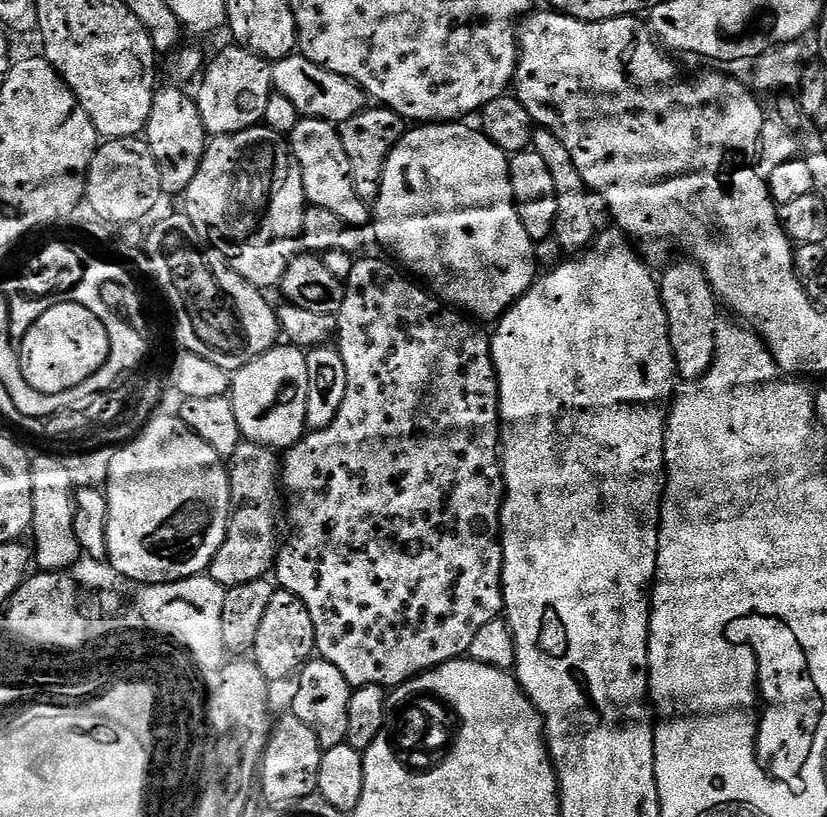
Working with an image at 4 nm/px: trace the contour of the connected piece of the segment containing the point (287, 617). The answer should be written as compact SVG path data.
M281 588L273 591L251 651L256 666L270 684L293 677L308 662L315 651L313 623L306 606L296 595Z

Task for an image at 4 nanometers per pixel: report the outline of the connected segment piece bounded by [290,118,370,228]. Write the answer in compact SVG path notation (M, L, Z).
M301 118L290 134L292 159L302 170L304 195L307 203L313 208L330 210L330 214L338 214L342 222L355 228L364 228L368 220L369 201L358 198L352 181L350 158L346 158L346 150L342 150L342 138L337 125L327 120Z

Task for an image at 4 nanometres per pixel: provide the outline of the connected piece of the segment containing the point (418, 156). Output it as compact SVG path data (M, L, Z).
M428 122L423 126L413 127L416 128L413 132L412 129L405 131L404 136L397 142L392 153L388 155L388 161L384 167L384 176L380 180L380 199L378 201L380 217L376 220L376 240L382 247L389 248L397 256L395 259L417 281L427 285L443 303L475 318L477 321L492 320L491 322L496 322L536 283L538 279L538 271L536 272L537 245L530 238L530 234L526 234L526 226L522 226L522 222L518 218L516 200L512 196L510 170L508 169L509 153L504 152L498 146L494 146L494 142L490 142L483 131L477 130L475 127L473 127L474 129L467 128L466 125L467 123L464 122Z

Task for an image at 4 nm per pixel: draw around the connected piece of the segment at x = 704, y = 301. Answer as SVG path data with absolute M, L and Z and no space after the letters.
M679 258L664 273L659 273L658 283L660 286L660 297L662 306L668 319L668 330L670 332L670 350L674 354L674 362L679 379L684 382L691 382L700 376L708 373L708 368L714 358L716 349L716 329L721 323L722 313L721 305L718 303L716 296L712 293L712 287L708 285L708 279L699 264L688 258Z

